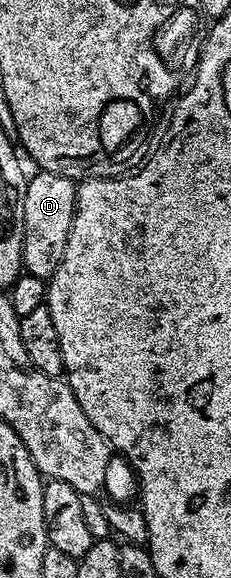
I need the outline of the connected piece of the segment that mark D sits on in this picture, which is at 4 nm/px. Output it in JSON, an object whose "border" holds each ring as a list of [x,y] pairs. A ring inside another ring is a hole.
{"border":[[[36,171],[27,178],[24,186],[24,242],[22,243],[23,272],[51,279],[66,255],[66,239],[76,214],[77,182],[57,173]]]}

